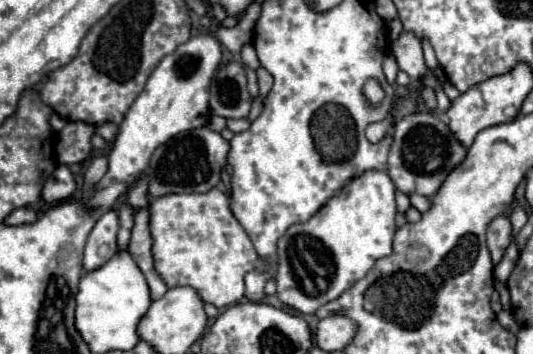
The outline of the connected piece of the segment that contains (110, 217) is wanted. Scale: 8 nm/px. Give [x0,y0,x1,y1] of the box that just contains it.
[84,211,118,271]

